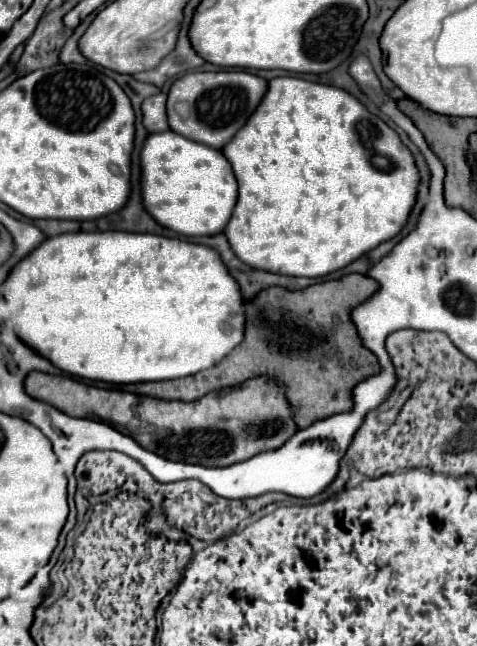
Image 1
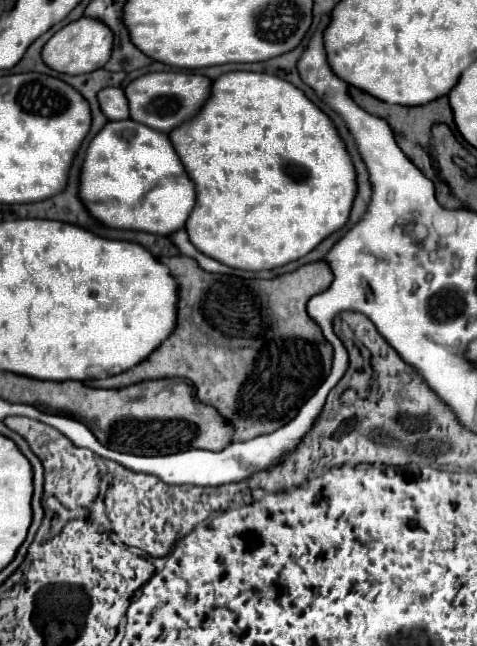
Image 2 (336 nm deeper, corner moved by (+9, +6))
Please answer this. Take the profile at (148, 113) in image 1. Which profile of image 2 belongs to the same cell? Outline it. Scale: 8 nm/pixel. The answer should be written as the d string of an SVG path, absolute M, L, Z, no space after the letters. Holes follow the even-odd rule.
M106 87L98 93L98 103L102 113L106 115L108 121L120 121L120 119L128 119L128 101L124 95L124 89L120 87Z

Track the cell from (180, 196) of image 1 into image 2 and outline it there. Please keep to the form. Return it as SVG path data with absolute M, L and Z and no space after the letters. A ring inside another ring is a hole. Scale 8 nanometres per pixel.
M108 121L88 143L86 157L80 169L78 199L88 209L88 213L110 229L124 231L146 231L154 235L170 235L184 227L192 207L194 207L194 185L184 171L168 135L142 127L142 123L126 121Z

